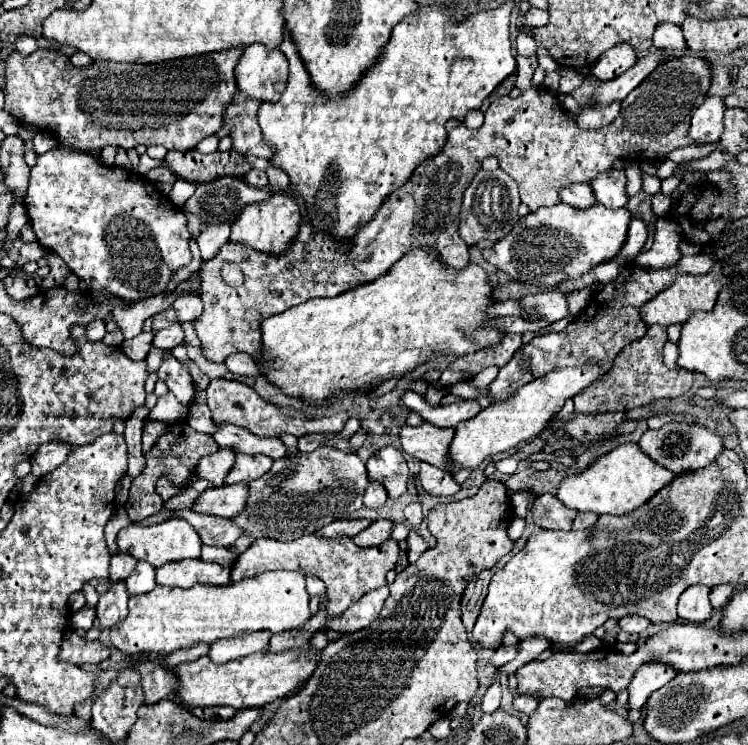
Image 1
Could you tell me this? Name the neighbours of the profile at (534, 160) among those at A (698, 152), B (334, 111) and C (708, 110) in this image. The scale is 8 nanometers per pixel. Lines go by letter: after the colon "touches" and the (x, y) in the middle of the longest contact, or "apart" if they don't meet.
A: touches (679, 147)
B: touches (387, 196)
C: touches (690, 121)

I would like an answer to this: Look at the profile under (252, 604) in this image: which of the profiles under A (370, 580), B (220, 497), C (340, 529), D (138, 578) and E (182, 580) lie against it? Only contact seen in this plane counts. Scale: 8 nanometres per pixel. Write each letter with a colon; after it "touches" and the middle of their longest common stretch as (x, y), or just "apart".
A: touches (269, 570)
B: apart
C: apart
D: touches (144, 593)
E: touches (193, 584)

